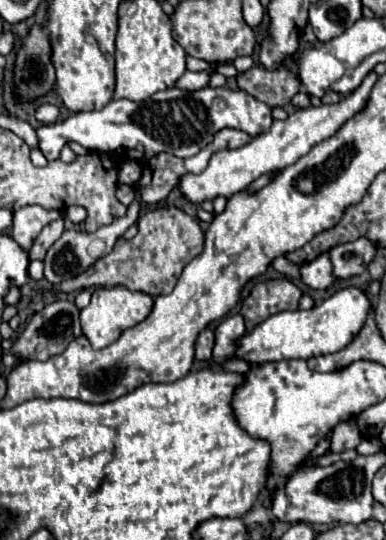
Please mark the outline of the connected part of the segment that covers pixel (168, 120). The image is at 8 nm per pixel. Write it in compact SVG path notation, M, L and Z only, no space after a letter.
M168 88L156 92L156 96L144 102L132 100L112 100L106 108L96 112L78 112L68 116L62 122L46 124L36 130L40 140L40 150L48 160L56 160L60 156L62 146L68 140L82 144L88 150L98 150L138 162L146 162L160 152L170 152L180 158L188 158L206 148L214 134L222 128L242 130L250 136L258 136L266 132L272 124L270 106L256 100L244 90L230 88L202 88L202 90L182 90Z

